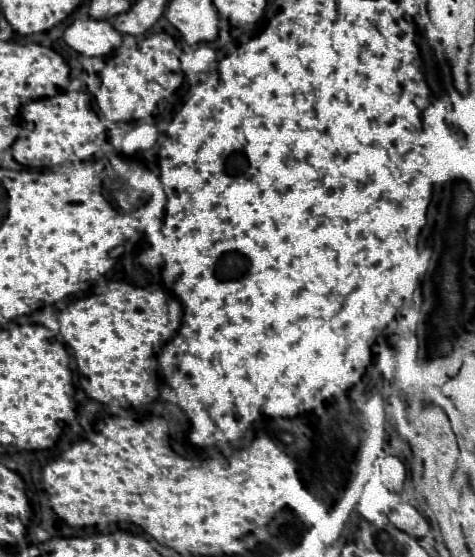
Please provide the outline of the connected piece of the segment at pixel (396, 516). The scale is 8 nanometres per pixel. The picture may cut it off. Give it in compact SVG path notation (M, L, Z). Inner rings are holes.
M401 502L395 510L389 512L389 522L415 538L425 538L429 534L427 520L407 502Z

